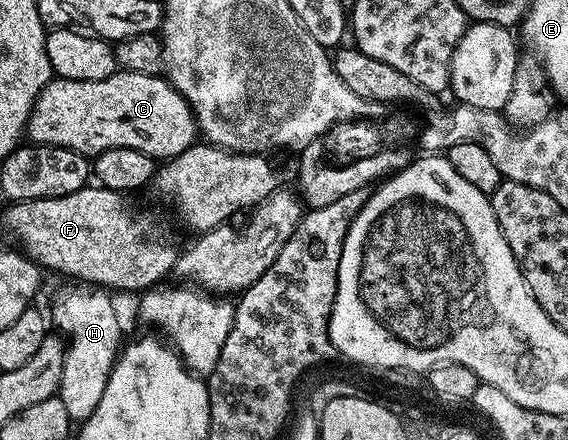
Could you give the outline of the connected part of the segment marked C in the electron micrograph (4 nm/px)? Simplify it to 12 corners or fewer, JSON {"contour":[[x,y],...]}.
{"contour":[[117,70],[53,78],[33,144],[157,161],[197,142],[192,106],[167,78]]}

